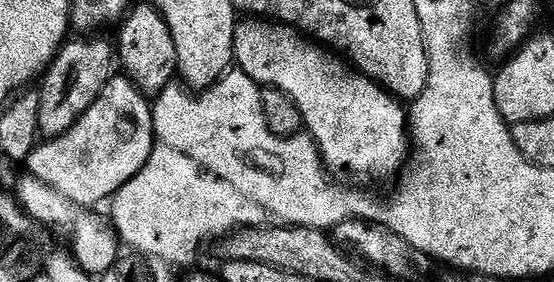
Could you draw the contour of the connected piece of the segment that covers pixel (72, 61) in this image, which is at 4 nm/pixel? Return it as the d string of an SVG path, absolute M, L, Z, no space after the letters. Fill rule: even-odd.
M85 35L81 41L66 40L57 57L43 74L39 85L40 136L45 139L61 137L99 99L103 87L115 76L115 45L112 40L104 41L101 35ZM114 65L114 69L113 69Z

